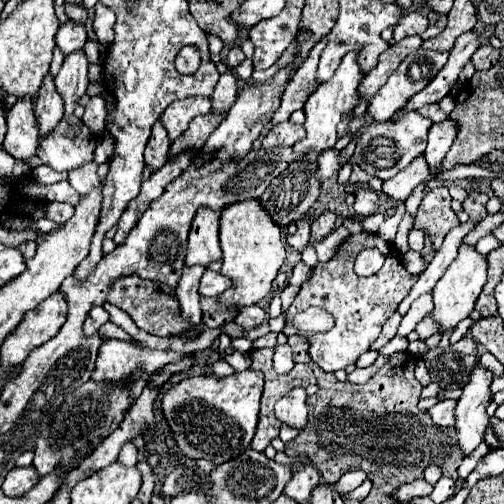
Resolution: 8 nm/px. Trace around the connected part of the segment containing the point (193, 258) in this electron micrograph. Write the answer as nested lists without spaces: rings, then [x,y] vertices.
[[[199,208],[187,244],[185,266],[203,266],[207,268],[211,262],[221,260],[219,248],[219,212]]]

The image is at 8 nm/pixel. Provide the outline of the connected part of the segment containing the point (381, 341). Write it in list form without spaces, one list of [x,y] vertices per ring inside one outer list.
[[[395,312],[385,324],[383,324],[383,330],[381,330],[381,334],[379,334],[379,338],[373,342],[373,350],[381,350],[395,334],[397,334],[397,328],[399,328],[399,324],[401,324],[401,314],[399,312]]]

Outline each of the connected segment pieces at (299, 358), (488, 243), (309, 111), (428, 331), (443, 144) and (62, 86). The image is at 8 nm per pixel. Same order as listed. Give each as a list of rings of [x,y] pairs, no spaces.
[[[289,336],[289,346],[293,348],[293,360],[295,360],[295,362],[311,364],[311,358],[307,356],[309,340],[307,340],[305,336]]]
[[[487,234],[485,238],[481,238],[479,242],[477,242],[477,246],[475,246],[475,250],[479,252],[479,254],[487,254],[487,250],[493,250],[495,246],[499,246],[499,240],[493,236],[493,234]]]
[[[349,52],[341,66],[337,68],[335,76],[327,82],[323,82],[305,102],[303,106],[303,112],[307,116],[305,120],[305,130],[307,130],[307,136],[305,140],[301,140],[293,150],[295,152],[305,152],[305,154],[311,154],[311,152],[323,152],[327,148],[333,148],[335,142],[337,142],[337,124],[343,120],[343,114],[351,114],[353,108],[357,106],[355,104],[355,92],[357,92],[357,86],[361,84],[363,76],[359,72],[359,66],[357,66],[357,60],[355,60],[355,52]]]
[[[425,316],[419,324],[417,324],[417,328],[415,328],[415,332],[419,334],[419,340],[423,342],[423,340],[427,340],[429,336],[433,336],[435,332],[437,332],[437,326],[433,324],[433,320],[429,318],[429,316]]]
[[[445,120],[441,124],[433,124],[433,128],[429,130],[429,146],[425,150],[425,160],[431,168],[431,174],[439,172],[437,168],[455,140],[455,130],[457,130],[457,126],[451,124],[451,120]]]
[[[75,52],[65,58],[65,62],[55,78],[55,88],[65,104],[65,116],[75,112],[75,108],[79,106],[79,98],[85,94],[85,90],[89,86],[87,66],[89,66],[89,62],[87,62],[85,54]]]

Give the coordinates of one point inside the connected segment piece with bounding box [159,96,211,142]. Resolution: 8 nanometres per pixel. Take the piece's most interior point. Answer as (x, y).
(175, 120)

